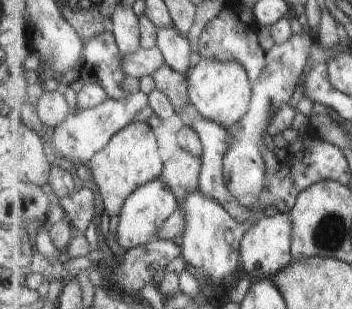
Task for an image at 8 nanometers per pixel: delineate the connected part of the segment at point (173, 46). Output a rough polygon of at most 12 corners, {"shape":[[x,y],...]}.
{"shape":[[175,25],[159,29],[169,64],[189,76],[193,45]]}

